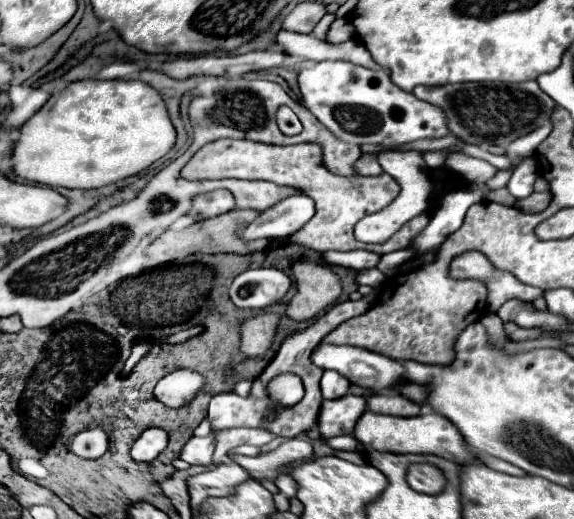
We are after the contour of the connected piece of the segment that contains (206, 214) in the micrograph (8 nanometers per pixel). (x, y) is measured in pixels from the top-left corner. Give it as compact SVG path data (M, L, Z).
M217 189L217 191L211 191L211 193L199 195L195 199L195 205L189 211L189 215L195 217L197 221L203 221L203 219L209 219L209 217L223 215L231 209L235 209L233 193L227 191L227 189Z

